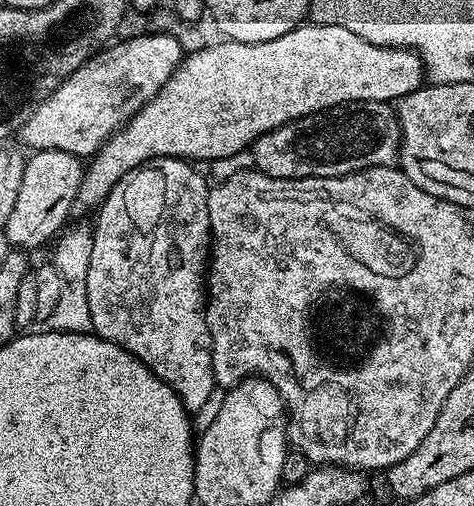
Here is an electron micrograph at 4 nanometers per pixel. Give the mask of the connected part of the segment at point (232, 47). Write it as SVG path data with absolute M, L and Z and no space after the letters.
M302 23L297 28L287 31L287 35L279 35L279 39L271 39L267 43L239 43L228 39L218 40L218 45L209 45L206 49L197 49L193 54L186 56L178 65L177 69L163 83L163 87L150 99L146 105L138 111L117 133L113 133L105 140L105 145L100 151L94 153L88 162L87 168L81 174L79 191L73 204L74 210L79 214L85 213L88 209L96 210L109 197L109 193L121 180L126 177L132 169L137 169L146 161L155 157L179 157L190 163L199 161L213 162L227 156L248 150L265 133L273 129L283 127L292 121L298 121L304 117L310 117L316 113L323 113L327 109L339 109L342 105L351 105L355 101L388 101L390 103L400 102L402 97L411 95L411 91L421 88L426 80L425 64L421 61L419 54L414 49L396 49L386 45L372 45L367 39L359 39L359 35L347 31L347 27L331 27L330 25L315 25Z

